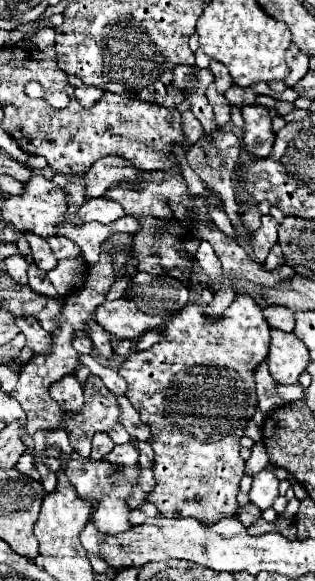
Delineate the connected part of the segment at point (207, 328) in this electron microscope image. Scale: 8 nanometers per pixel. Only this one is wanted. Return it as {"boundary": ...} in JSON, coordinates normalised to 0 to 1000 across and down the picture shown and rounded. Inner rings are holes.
{"boundary":[[[759,503],[752,513],[740,516],[740,523],[727,527],[721,540],[708,551],[676,554],[651,547],[641,528],[625,523],[594,523],[568,540],[556,540],[517,565],[524,571],[524,585],[498,589],[492,596],[479,596],[473,602],[454,602],[454,606],[416,606],[403,613],[403,620],[378,630],[378,644],[403,654],[403,685],[416,688],[416,695],[429,699],[429,706],[448,713],[448,723],[460,730],[473,730],[479,737],[479,768],[492,775],[492,826],[498,826],[498,836],[492,843],[473,850],[473,864],[486,864],[505,881],[524,888],[524,892],[625,892],[638,895],[644,902],[676,902],[676,898],[695,898],[702,892],[733,892],[752,885],[752,847],[759,847],[759,830],[771,823],[778,811],[778,793],[759,785],[759,754],[771,750],[771,737],[784,733],[784,726],[803,719],[803,709],[810,709],[810,699],[816,699],[816,678],[810,678],[810,657],[803,657],[803,637],[810,630],[848,613],[848,602],[854,602],[854,558],[841,554],[841,547],[829,544],[829,530],[822,523],[790,509],[790,506],[771,506]]]}

